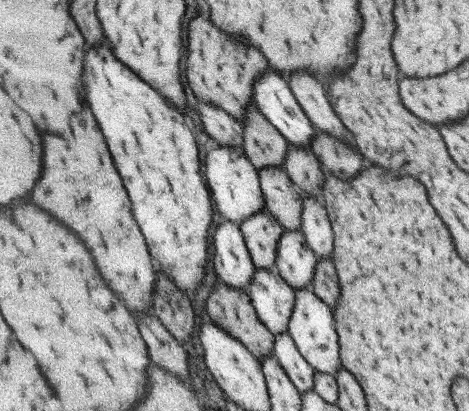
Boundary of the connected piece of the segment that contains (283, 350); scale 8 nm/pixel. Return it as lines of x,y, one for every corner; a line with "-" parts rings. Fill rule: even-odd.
287,331
275,336
272,354
301,395
313,390
316,371
298,351
294,340

